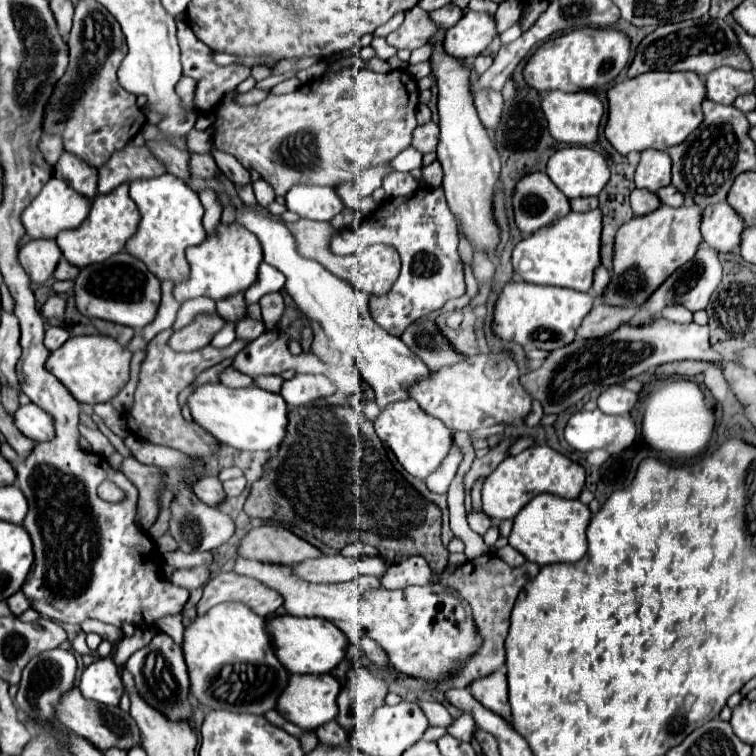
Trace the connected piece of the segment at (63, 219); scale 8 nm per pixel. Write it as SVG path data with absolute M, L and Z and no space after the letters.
M51 178L43 186L39 196L23 210L21 222L25 226L25 232L33 240L37 240L37 238L55 238L61 230L77 228L87 218L87 214L89 214L89 200L79 196L75 190L71 190L71 186L67 182Z

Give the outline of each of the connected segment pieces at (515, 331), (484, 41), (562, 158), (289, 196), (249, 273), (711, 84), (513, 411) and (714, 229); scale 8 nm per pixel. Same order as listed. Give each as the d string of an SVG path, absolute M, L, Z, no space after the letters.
M509 282L497 300L493 330L499 338L517 342L523 348L541 348L553 352L555 348L563 348L563 344L571 344L571 340L575 340L575 332L583 322L583 316L591 312L593 302L595 300L591 294L569 288Z
M467 12L445 32L443 50L449 56L467 60L479 56L495 36L495 20L483 12Z
M569 146L549 158L547 176L567 198L597 196L609 180L609 166L599 152L585 146Z
M295 186L285 194L285 206L309 220L333 220L345 204L331 186Z
M235 222L231 226L221 224L217 236L207 236L199 246L187 248L185 256L191 266L191 272L187 280L175 284L173 288L173 296L179 304L201 296L207 296L211 300L225 300L239 292L245 292L257 280L257 268L263 260L257 236Z
M717 68L705 76L707 98L717 104L733 104L743 92L753 92L753 72L739 72L735 68Z
M477 354L431 372L427 380L407 388L409 398L415 400L427 414L439 418L455 432L473 432L477 428L493 426L497 422L515 424L531 410L531 396L519 384L519 368L507 354Z
M727 202L709 204L703 210L701 234L717 252L737 252L743 228L743 218Z

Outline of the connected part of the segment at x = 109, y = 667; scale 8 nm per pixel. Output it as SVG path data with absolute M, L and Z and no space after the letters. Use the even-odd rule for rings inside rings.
M118 642L112 644L111 654L107 658L99 658L91 666L87 666L79 680L79 690L83 692L83 696L105 706L117 706L123 694L123 682L113 662L117 644Z

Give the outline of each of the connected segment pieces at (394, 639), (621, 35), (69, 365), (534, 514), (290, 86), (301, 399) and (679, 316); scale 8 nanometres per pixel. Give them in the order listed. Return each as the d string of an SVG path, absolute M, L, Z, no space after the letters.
M437 584L407 586L405 590L375 588L365 592L353 628L375 640L399 672L431 684L445 680L463 660L471 658L481 644L469 606Z
M573 28L557 38L547 40L529 58L523 76L525 82L539 92L579 92L593 90L613 82L619 72L629 64L631 40L625 32L615 28Z
M75 336L69 338L67 344L51 352L47 370L55 374L55 378L73 394L77 402L93 406L113 400L117 392L129 382L129 362L131 352L109 336Z
M555 494L535 496L523 510L513 518L513 530L509 534L509 544L519 550L527 560L545 566L555 562L579 562L587 552L585 530L589 526L591 512L579 500L559 498Z
M295 77L277 84L271 89L271 93L275 95L279 95L282 93L289 93L295 91L299 87L300 87L300 81L298 80L298 78Z
M295 374L281 388L281 396L287 406L305 406L317 398L325 398L335 392L335 386L325 376L313 374Z
M667 306L667 308L663 308L661 316L671 322L677 322L677 324L691 324L693 322L693 314L681 306Z

